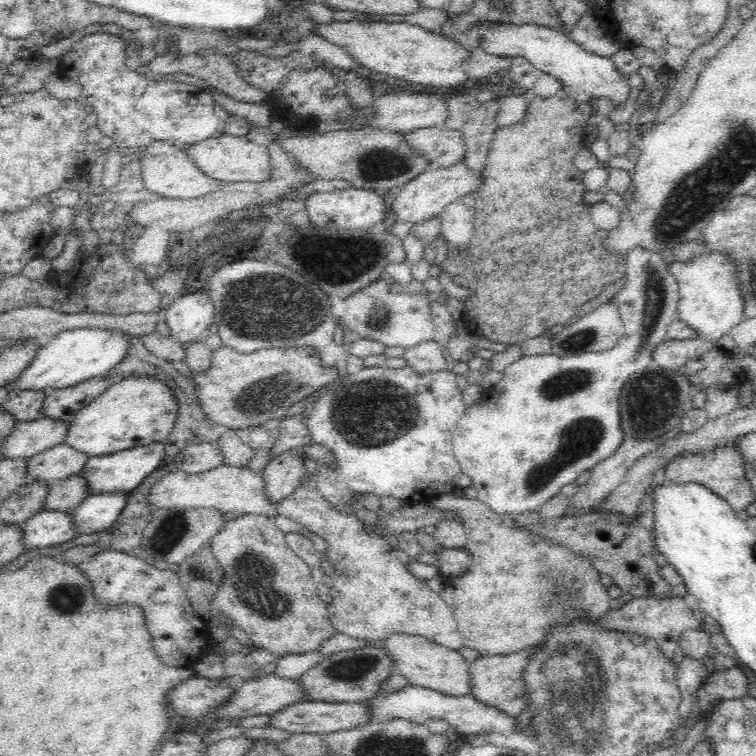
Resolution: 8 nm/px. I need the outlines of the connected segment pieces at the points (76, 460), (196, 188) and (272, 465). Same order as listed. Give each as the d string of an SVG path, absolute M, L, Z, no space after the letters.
M63 442L31 456L25 463L28 482L43 482L46 485L64 480L81 472L87 456Z
M155 140L147 144L138 163L144 188L162 198L188 200L204 196L218 188L218 180L206 176L199 168L196 168L184 150L178 150L166 141Z
M296 449L282 452L280 456L270 459L259 472L264 481L265 499L270 504L282 502L299 486L300 479L306 474L300 457L306 456Z

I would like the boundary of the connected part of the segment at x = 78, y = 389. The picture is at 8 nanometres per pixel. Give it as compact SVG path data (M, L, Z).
M95 377L70 388L46 391L41 404L41 417L68 424L74 420L76 412L100 396L112 382L109 378Z

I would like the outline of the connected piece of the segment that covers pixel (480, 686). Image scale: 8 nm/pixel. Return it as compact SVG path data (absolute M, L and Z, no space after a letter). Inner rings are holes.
M539 645L524 648L506 656L479 656L477 659L473 660L469 665L469 694L478 702L486 706L491 706L503 712L506 716L518 716L526 707L521 672L523 671L524 665L527 663L529 652L536 647L539 647Z

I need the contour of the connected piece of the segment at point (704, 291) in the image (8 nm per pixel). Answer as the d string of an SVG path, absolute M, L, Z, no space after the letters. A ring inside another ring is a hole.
M708 252L688 262L673 260L669 273L676 278L680 295L674 315L676 320L696 332L696 335L719 347L722 337L730 334L744 319L744 301L736 281L734 265L721 252Z

